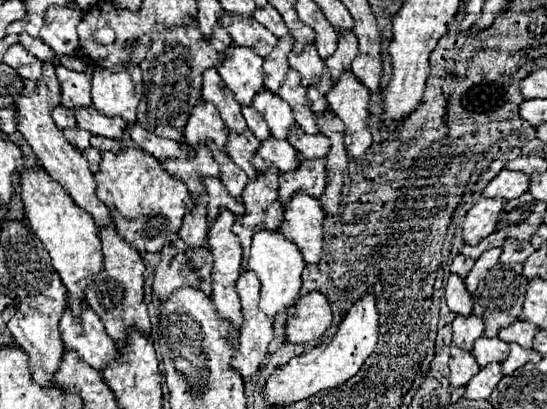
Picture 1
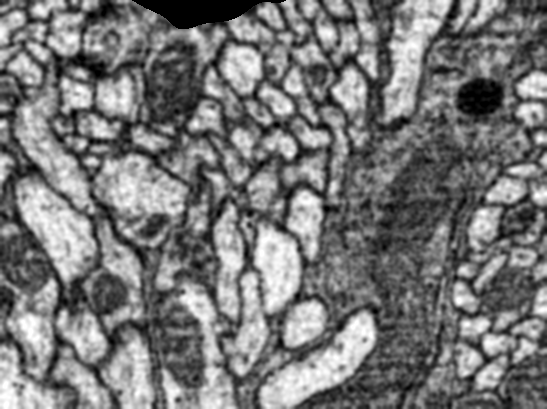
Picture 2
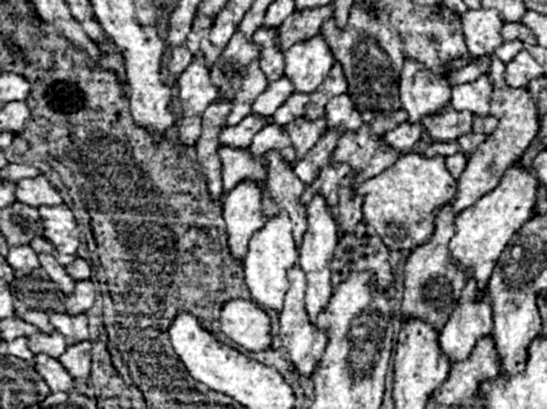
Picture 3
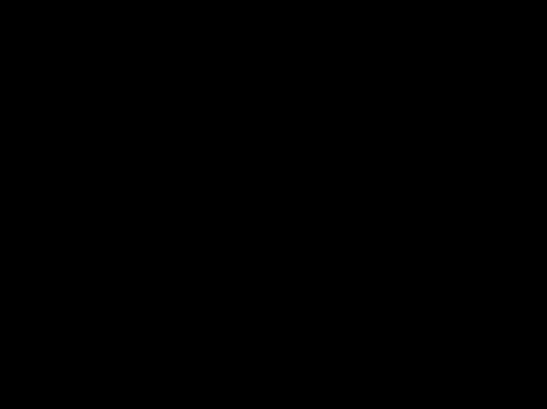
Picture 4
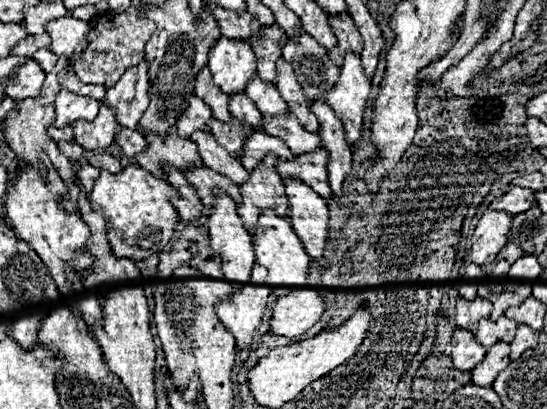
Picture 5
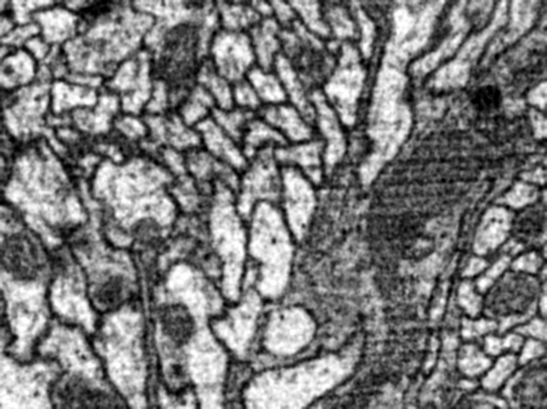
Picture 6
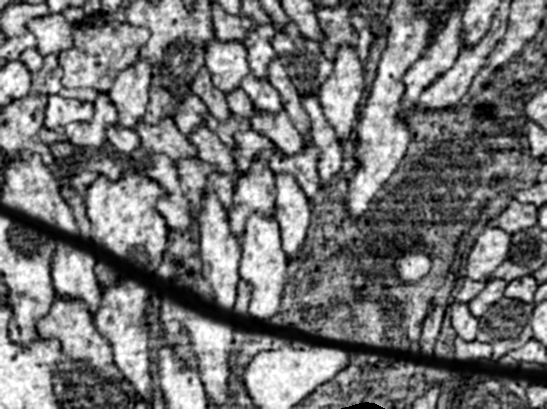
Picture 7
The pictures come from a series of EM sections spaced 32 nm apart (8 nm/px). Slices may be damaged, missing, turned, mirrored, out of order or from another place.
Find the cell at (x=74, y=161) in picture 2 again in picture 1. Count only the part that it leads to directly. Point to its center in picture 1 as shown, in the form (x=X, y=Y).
(x=54, y=151)

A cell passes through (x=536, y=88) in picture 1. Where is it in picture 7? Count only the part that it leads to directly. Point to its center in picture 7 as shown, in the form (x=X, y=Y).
(x=543, y=108)

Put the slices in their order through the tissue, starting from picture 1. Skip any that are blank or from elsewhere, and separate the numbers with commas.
1, 2, 3, 5, 6, 7

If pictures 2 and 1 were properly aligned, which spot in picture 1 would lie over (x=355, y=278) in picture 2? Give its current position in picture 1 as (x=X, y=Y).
(x=354, y=273)

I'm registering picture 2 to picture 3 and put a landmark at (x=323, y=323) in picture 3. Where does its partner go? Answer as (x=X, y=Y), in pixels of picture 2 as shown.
(x=223, y=323)

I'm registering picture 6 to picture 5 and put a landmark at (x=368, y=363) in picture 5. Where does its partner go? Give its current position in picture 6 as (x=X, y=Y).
(x=372, y=380)

